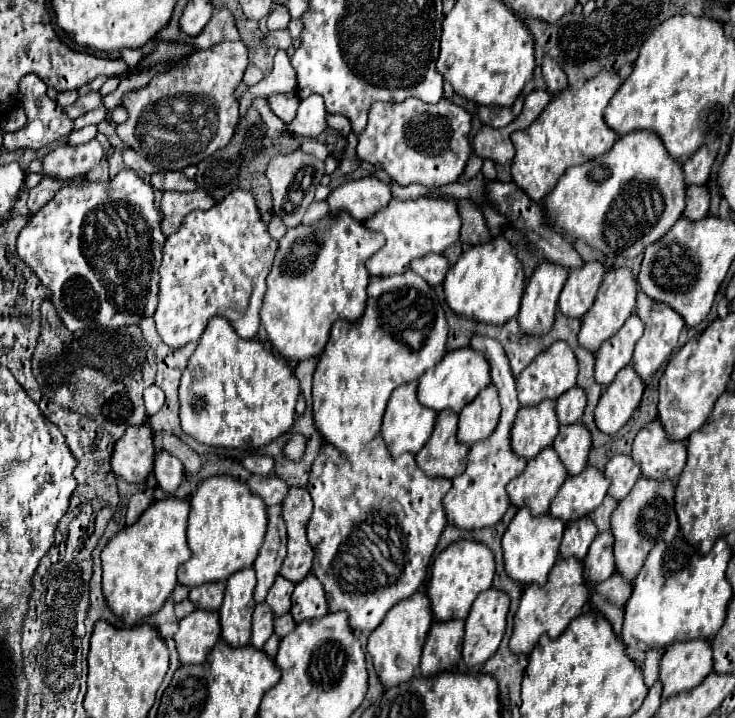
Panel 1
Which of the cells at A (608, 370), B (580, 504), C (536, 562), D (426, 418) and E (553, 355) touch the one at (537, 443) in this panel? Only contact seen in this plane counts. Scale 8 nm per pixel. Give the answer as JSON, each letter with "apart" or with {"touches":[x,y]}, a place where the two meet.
{"A":"apart","B":"apart","C":"apart","D":"apart","E":{"touches":[538,403]}}

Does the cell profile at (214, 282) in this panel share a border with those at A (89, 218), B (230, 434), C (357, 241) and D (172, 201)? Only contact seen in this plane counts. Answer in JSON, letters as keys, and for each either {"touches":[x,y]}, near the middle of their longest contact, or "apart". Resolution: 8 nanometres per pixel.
{"A":{"touches":[159,276]},"B":{"touches":[231,326]},"C":{"touches":[265,283]},"D":{"touches":[186,215]}}

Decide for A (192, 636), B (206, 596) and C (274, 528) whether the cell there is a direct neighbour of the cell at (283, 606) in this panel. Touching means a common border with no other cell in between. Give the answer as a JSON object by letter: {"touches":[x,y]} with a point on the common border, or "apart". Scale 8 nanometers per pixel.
{"A":"apart","B":"apart","C":{"touches":[270,587]}}

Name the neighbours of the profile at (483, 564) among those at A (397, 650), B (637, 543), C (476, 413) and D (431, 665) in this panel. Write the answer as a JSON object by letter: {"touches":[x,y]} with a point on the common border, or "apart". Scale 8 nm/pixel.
{"A":{"touches":[429,604]},"B":"apart","C":"apart","D":{"touches":[448,620]}}

